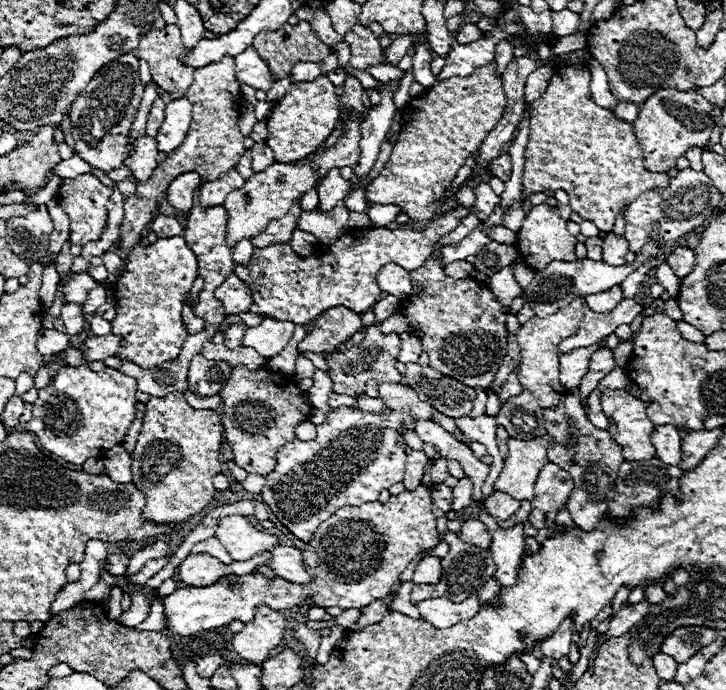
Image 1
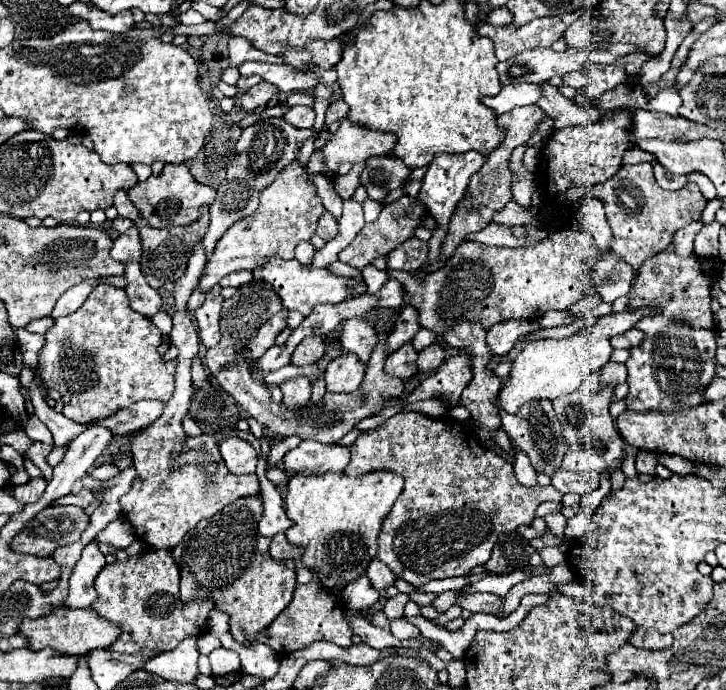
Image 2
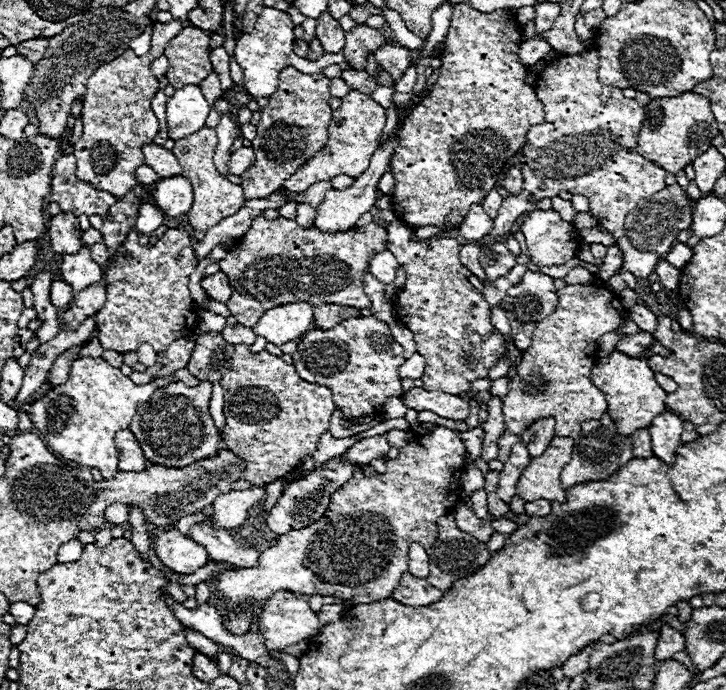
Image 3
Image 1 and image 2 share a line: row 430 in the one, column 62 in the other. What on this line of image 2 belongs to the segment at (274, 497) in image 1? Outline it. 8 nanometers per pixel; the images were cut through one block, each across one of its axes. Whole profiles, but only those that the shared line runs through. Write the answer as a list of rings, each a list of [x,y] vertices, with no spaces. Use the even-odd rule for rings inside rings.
[[[98,284],[74,314],[56,318],[52,328],[48,328],[36,372],[46,388],[60,392],[66,418],[90,424],[140,400],[170,400],[176,360],[166,362],[158,354],[160,342],[162,332],[150,318],[130,308],[122,288]],[[96,344],[104,346],[96,352]]]

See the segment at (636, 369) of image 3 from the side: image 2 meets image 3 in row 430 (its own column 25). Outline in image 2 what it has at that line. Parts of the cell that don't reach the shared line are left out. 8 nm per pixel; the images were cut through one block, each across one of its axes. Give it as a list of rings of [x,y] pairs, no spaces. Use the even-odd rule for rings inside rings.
[[[56,608],[56,612],[36,618],[36,620],[24,620],[24,624],[20,626],[20,632],[24,636],[28,636],[30,640],[30,648],[56,648],[58,652],[68,652],[72,654],[84,654],[88,650],[94,648],[108,648],[110,644],[114,644],[118,640],[118,636],[122,634],[122,628],[102,616],[98,616],[96,610],[92,608]]]

